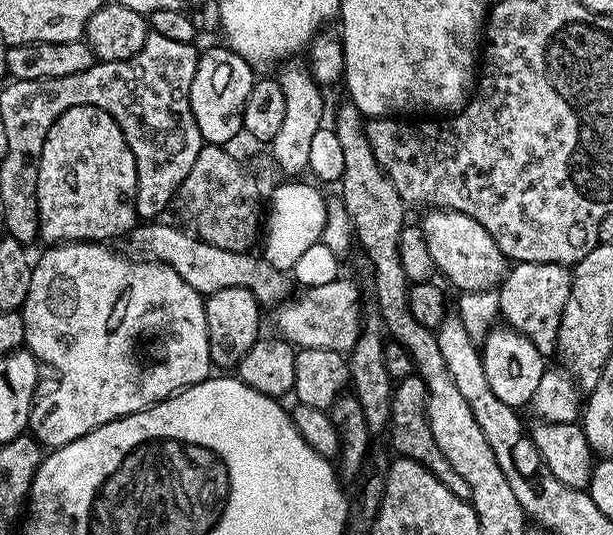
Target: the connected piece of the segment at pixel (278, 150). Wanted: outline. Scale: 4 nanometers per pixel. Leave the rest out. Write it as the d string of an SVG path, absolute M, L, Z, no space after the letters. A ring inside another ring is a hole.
M287 61L282 64L283 72L277 75L281 85L281 93L285 93L285 117L277 137L273 137L269 144L271 155L275 163L284 171L284 176L299 177L307 171L309 165L309 148L317 129L324 126L323 119L323 95L320 84L311 76L308 64Z

